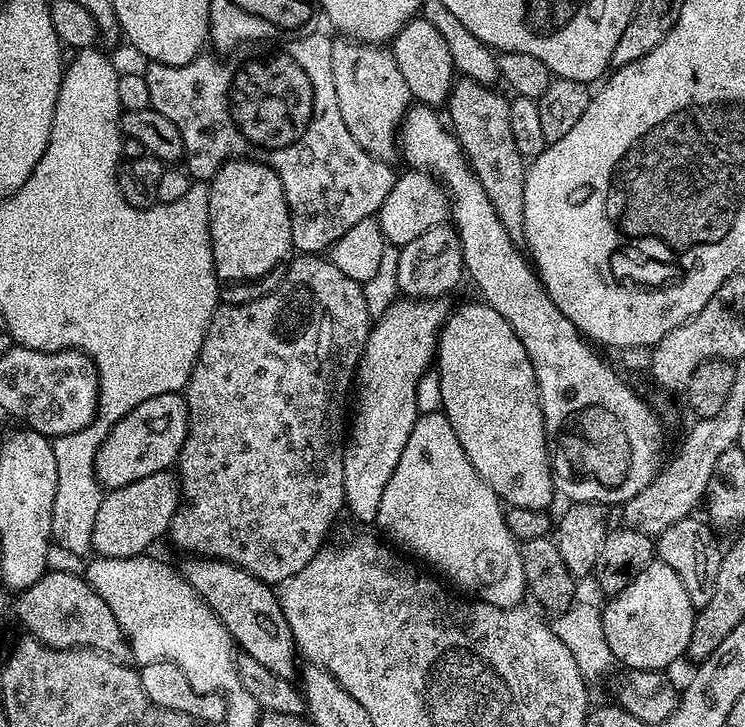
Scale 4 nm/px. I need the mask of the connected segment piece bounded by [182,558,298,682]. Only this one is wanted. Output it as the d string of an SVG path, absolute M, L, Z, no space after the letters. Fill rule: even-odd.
M188 558L185 561L182 567L184 581L192 585L209 610L222 622L222 626L226 626L235 647L243 655L262 662L262 666L266 666L266 670L270 670L270 674L282 682L291 681L296 672L298 653L273 585L264 584L246 570L221 560Z

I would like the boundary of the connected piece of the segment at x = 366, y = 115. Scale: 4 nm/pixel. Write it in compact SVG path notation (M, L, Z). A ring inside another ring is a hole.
M341 35L333 39L330 50L330 74L334 74L334 94L338 94L338 110L342 110L342 122L354 137L354 142L379 160L395 161L398 156L398 133L404 116L413 103L410 86L394 62L391 47L366 44Z

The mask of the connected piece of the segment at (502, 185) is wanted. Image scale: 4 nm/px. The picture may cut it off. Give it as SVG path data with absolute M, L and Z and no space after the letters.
M460 78L452 85L452 92L446 101L447 119L450 131L464 151L472 173L482 182L490 206L498 214L498 222L510 234L510 242L523 249L528 243L526 234L526 157L514 146L514 134L510 127L510 100L506 95L495 92L495 87L479 84L476 80Z

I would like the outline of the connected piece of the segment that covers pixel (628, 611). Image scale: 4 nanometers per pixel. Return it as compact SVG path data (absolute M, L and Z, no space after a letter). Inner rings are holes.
M653 559L651 564L646 565L638 575L632 579L630 586L626 586L626 590L622 590L616 596L611 597L607 601L608 605L603 605L602 615L604 617L604 629L606 630L606 642L612 651L613 661L624 663L625 669L631 670L637 668L643 672L659 672L661 670L671 669L671 664L675 662L679 656L683 657L688 650L690 642L690 630L694 630L694 622L696 621L697 609L693 608L690 597L686 594L686 586L682 586L682 578L678 578L678 574L674 574L674 570L670 570L670 566L666 566L660 559Z

